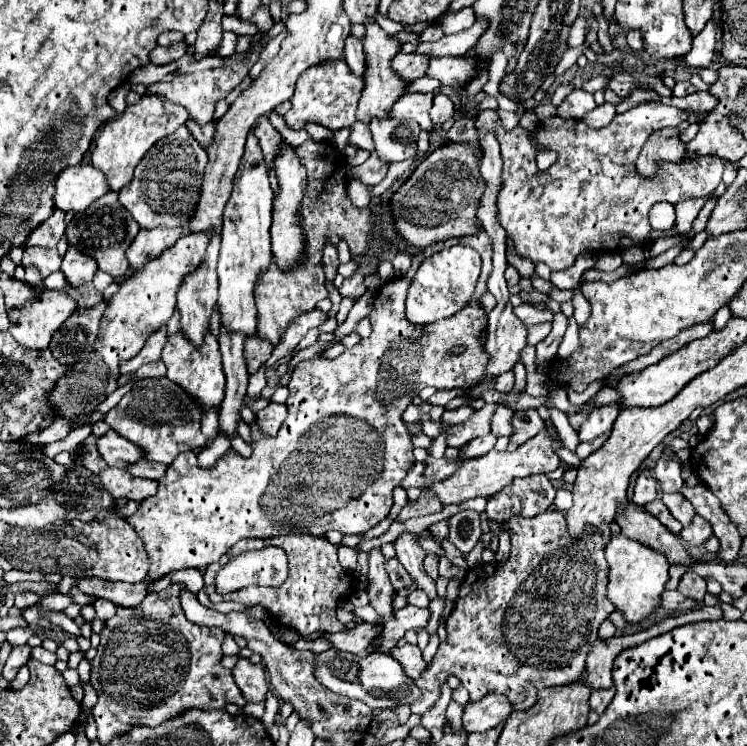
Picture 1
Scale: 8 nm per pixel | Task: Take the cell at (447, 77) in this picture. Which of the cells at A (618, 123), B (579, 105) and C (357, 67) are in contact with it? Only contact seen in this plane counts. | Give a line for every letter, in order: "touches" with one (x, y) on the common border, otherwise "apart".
A: apart
B: apart
C: apart

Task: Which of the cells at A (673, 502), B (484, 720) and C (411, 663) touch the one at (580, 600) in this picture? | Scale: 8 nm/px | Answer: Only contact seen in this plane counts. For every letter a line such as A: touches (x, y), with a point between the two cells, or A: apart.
A: apart
B: touches (496, 693)
C: touches (423, 672)

